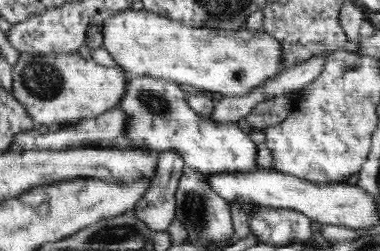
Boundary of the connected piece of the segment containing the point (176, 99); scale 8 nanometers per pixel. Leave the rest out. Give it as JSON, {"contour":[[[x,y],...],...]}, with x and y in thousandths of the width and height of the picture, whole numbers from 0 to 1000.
{"contour":[[[389,303],[339,307],[329,386],[318,394],[311,430],[334,454],[334,514],[318,538],[324,554],[337,554],[353,586],[374,594],[400,594],[413,610],[429,602],[463,602],[484,641],[484,661],[505,665],[539,693],[624,689],[653,685],[655,677],[684,673],[676,665],[671,625],[676,590],[671,570],[655,550],[658,538],[639,526],[616,490],[555,490],[526,462],[489,402],[492,363],[482,355],[387,355]]]}

